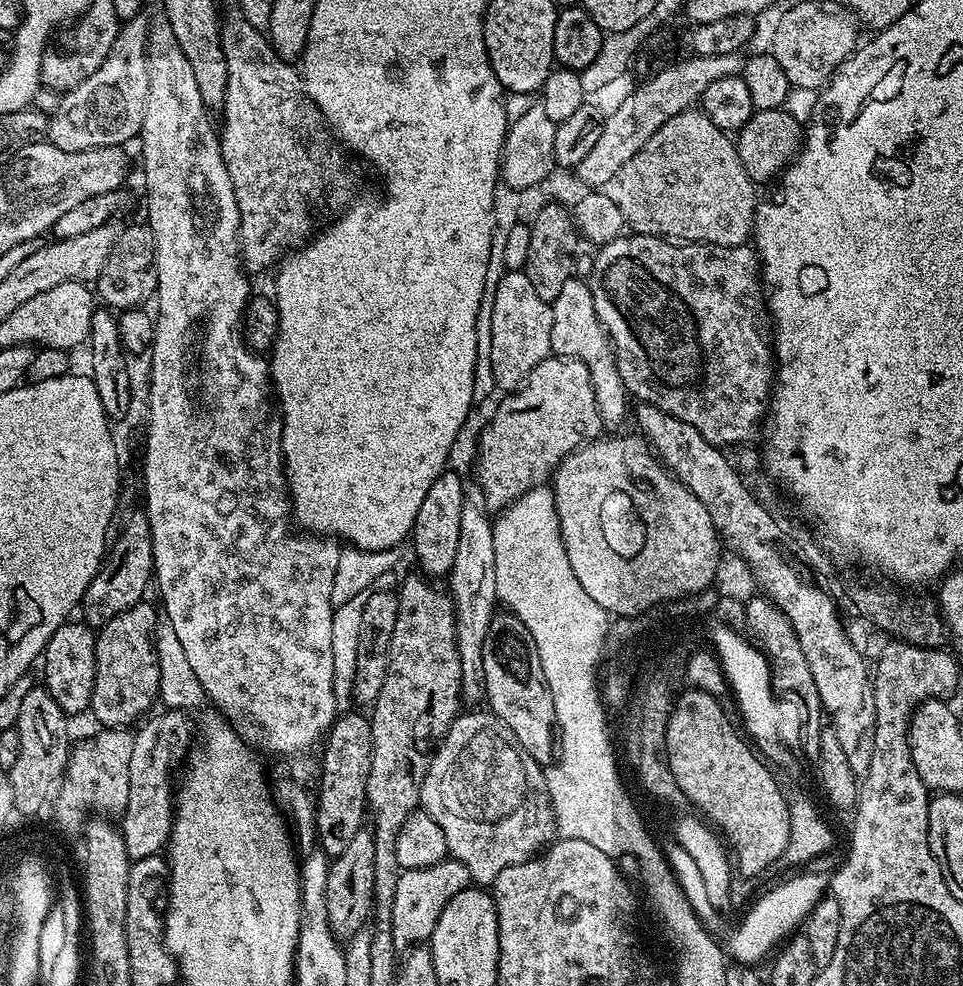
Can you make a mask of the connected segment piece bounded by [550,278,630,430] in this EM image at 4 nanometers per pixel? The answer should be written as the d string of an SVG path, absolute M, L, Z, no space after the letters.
M573 278L562 286L558 298L550 301L552 306L553 324L550 326L551 355L574 358L588 367L590 380L593 383L594 399L597 402L598 414L601 415L603 427L608 430L616 430L624 420L624 415L629 415L629 393L624 386L624 379L618 370L616 350L612 347L612 339L608 337L608 331L602 326L598 318L598 310L594 310L594 298L592 289L579 278Z

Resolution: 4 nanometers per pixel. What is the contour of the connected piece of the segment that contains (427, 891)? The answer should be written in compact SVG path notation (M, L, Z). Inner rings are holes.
M446 858L434 866L410 868L406 872L406 892L408 904L401 903L392 910L392 933L396 939L397 949L404 950L409 946L420 946L431 941L434 926L442 914L444 904L472 884L472 875L462 862Z

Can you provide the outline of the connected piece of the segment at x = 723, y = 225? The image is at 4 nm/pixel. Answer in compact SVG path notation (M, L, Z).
M689 110L670 118L670 122L658 129L654 138L614 174L612 184L610 195L618 210L622 210L625 225L641 236L658 236L673 242L721 244L730 248L745 243L753 235L757 185L746 174L733 137L725 129L714 126L703 110Z

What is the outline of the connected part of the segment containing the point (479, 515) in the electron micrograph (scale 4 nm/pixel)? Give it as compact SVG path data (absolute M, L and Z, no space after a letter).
M475 482L465 483L464 505L462 506L462 527L458 534L458 551L454 558L454 566L446 577L446 588L456 608L456 645L458 646L458 666L462 670L460 694L469 705L485 699L484 667L482 666L482 650L486 646L486 634L492 625L493 616L498 612L496 591L498 582L494 578L494 534L493 519L488 518L489 509L484 502L484 492Z

